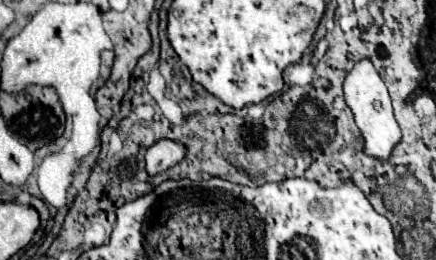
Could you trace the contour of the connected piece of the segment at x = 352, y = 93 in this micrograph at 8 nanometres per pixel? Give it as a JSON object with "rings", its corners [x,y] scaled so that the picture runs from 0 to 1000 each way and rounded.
{"rings":[[[844,227],[821,235],[807,258],[807,273],[794,288],[789,388],[807,419],[812,465],[817,465],[817,481],[835,527],[835,573],[830,581],[858,612],[876,612],[876,619],[890,612],[899,573],[917,550],[922,512],[917,512],[917,488],[913,488],[904,435],[899,435],[899,388],[894,388],[890,342]]]}

